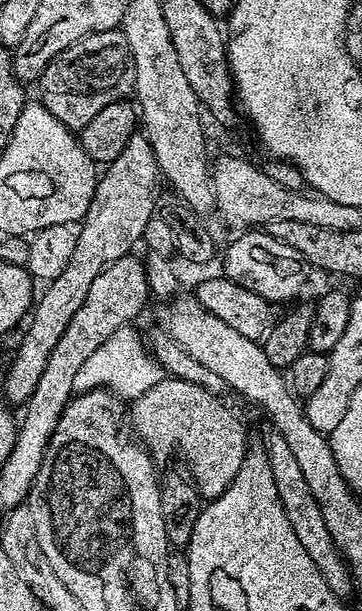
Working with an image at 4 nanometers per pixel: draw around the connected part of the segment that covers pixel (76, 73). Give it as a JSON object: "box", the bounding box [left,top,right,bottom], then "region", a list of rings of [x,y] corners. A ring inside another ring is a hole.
{"box":[40,29,135,120],"region":[[[120,29],[101,31],[84,36],[50,62],[40,80],[43,91],[40,101],[57,119],[65,120],[66,103],[70,107],[97,109],[103,103],[125,100],[134,90],[135,77],[132,51],[125,33]]]}

